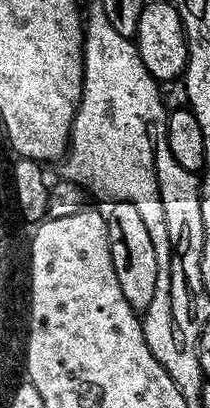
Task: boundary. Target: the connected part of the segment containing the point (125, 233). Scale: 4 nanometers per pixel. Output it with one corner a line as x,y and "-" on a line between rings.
116,200
109,206
111,208
105,209
104,215
108,226
108,246
112,250
112,266
116,270
116,282
120,282
120,290
135,312
144,314
152,306
152,298
156,298
156,282
160,275
160,249
152,242
152,234
148,234
148,226
144,226
144,217
132,202

